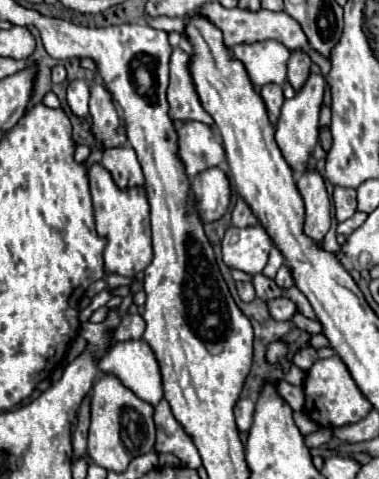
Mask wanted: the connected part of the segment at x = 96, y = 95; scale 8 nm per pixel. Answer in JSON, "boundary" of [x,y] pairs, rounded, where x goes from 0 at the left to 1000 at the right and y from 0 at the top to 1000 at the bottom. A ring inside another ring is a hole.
{"boundary":[[[264,165],[237,169],[237,244],[248,253],[243,278],[274,311],[322,307],[332,299],[306,215]]]}

